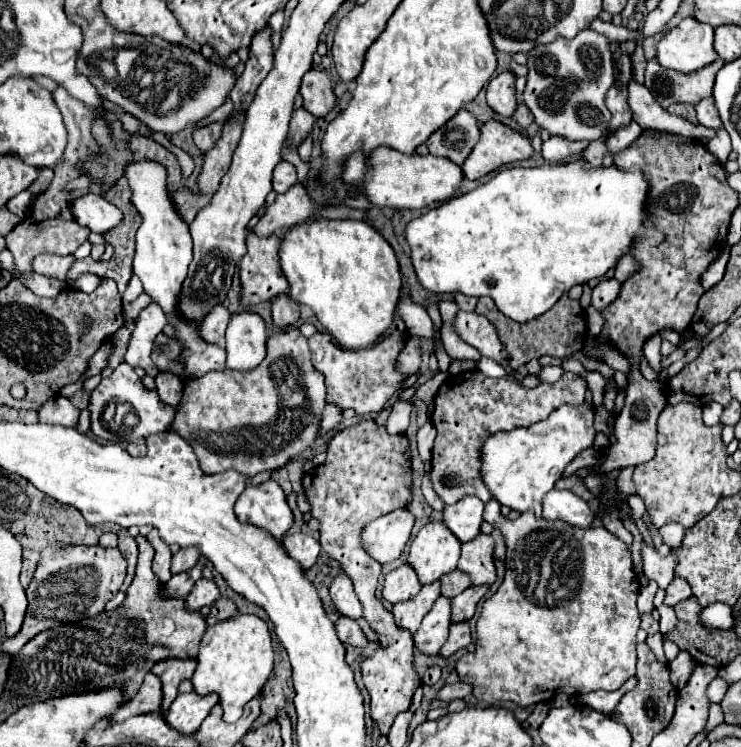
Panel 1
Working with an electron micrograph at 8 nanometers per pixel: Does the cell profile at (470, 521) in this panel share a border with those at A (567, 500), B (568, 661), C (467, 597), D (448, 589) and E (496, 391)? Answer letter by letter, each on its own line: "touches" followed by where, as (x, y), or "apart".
A: apart
B: touches (482, 512)
C: apart
D: apart
E: touches (466, 496)

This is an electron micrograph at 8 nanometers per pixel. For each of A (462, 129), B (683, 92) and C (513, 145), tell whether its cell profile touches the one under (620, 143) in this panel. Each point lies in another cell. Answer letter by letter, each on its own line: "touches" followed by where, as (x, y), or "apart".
A: apart
B: apart
C: apart

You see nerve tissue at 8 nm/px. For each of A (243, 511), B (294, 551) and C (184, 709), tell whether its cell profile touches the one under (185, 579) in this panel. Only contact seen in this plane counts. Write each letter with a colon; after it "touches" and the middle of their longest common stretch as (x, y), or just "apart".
A: apart
B: apart
C: apart

